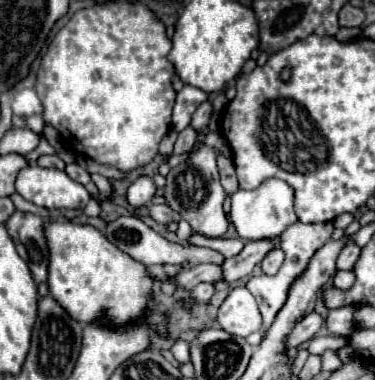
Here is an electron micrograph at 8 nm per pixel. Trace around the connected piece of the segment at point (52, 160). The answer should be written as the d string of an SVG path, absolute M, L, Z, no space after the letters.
M43 155L37 159L37 165L41 167L55 167L55 169L65 169L65 161L59 155Z

